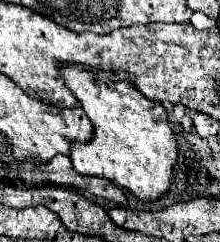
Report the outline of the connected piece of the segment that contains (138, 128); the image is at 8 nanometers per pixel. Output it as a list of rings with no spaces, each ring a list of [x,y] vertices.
[[[65,66],[63,76],[67,88],[77,96],[95,128],[91,142],[73,142],[73,168],[83,176],[107,178],[143,202],[157,202],[163,198],[173,184],[173,170],[177,164],[177,142],[165,108],[145,98],[135,86],[129,86],[129,82],[105,84],[97,74],[81,66]]]

